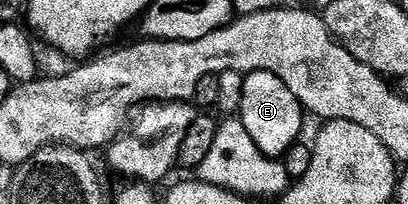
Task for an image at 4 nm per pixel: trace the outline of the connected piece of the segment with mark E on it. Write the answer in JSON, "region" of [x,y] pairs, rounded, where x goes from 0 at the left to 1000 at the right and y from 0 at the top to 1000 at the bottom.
{"region":[[[652,348],[618,353],[600,373],[583,574],[640,750],[679,775],[696,765],[738,676],[735,652],[750,583],[740,515],[716,446],[676,368]]]}

